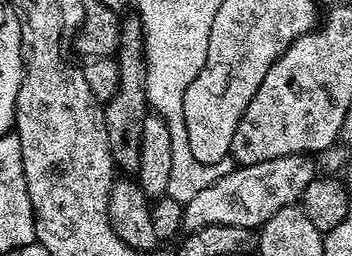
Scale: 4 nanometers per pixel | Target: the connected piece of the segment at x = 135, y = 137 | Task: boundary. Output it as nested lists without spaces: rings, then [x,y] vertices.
[[[139,16],[124,17],[120,24],[119,47],[114,54],[119,67],[118,90],[103,106],[107,139],[110,143],[112,162],[124,173],[134,173],[141,154],[141,137],[144,121],[149,112],[146,95],[146,71],[144,59],[144,29]]]

